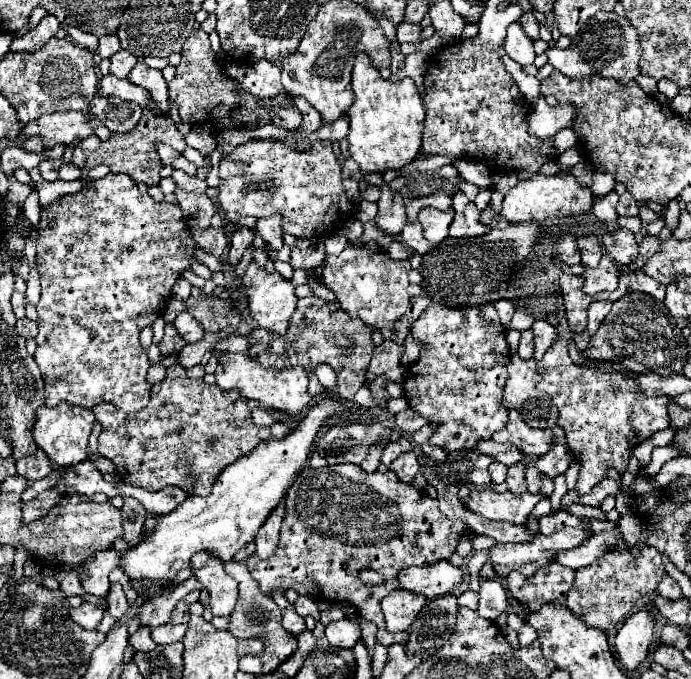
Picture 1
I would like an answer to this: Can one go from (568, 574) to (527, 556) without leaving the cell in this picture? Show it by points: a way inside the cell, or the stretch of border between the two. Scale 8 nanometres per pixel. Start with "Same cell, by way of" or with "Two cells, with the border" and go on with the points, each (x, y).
Two cells, with the border (502, 580), (507, 578), (512, 571), (521, 573), (525, 578), (530, 578), (540, 569), (550, 566), (555, 561)

